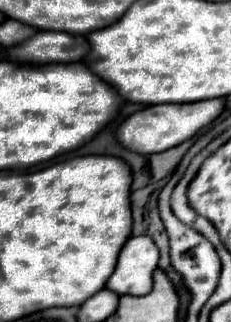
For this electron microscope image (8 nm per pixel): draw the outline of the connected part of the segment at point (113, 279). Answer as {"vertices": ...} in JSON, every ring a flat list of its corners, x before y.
{"vertices":[[147,235,131,237,119,253,119,263,107,279,107,289,117,295,141,297,153,287,153,269,159,261,159,249]]}

